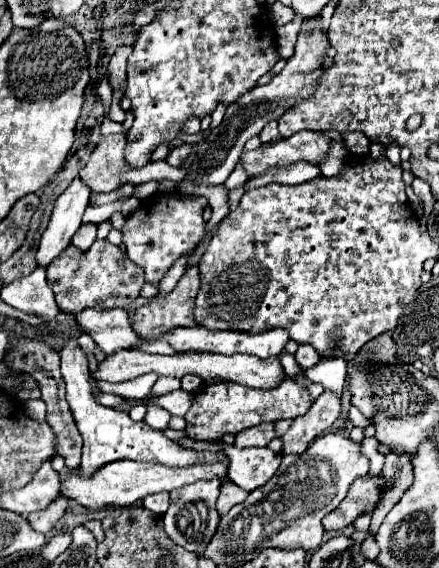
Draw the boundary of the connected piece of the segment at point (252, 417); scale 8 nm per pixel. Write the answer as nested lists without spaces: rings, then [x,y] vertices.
[[[293,379],[283,381],[279,389],[253,389],[247,385],[239,385],[223,381],[206,387],[199,395],[195,395],[191,409],[185,413],[187,421],[187,435],[199,441],[213,441],[225,437],[227,433],[235,435],[243,429],[255,427],[263,421],[281,421],[281,419],[295,419],[305,415],[311,407],[313,399],[309,391],[297,385]]]

